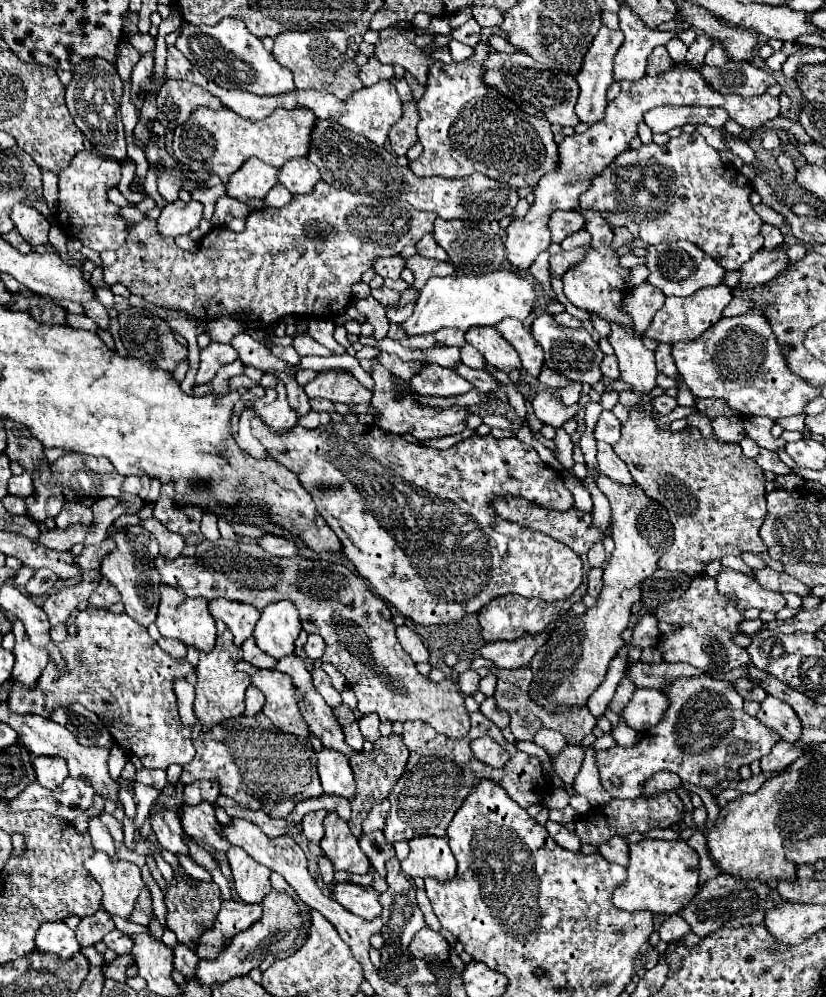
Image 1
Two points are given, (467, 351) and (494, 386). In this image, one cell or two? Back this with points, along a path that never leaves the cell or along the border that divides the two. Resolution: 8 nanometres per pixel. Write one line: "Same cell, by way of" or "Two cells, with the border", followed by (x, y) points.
Two cells, with the border (462, 363), (464, 363), (466, 366), (475, 369), (486, 370)

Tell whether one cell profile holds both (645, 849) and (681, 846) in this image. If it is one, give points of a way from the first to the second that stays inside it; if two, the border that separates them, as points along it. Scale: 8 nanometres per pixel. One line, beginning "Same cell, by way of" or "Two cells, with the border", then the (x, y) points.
Same cell, by way of (670, 863)

